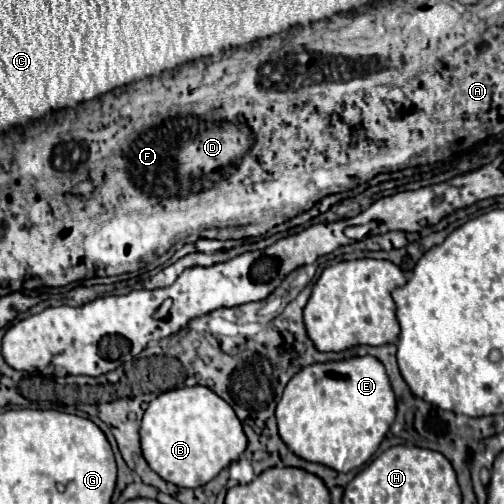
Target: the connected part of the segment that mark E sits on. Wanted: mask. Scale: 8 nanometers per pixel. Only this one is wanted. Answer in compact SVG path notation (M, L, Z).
M374 356L312 364L286 386L276 406L278 432L288 448L336 472L360 468L378 450L396 416L396 400L384 366Z

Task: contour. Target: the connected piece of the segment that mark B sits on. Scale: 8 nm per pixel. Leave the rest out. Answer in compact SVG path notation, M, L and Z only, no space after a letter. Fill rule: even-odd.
M206 386L180 388L150 402L140 426L142 454L148 466L166 482L200 488L246 450L246 436L234 410Z

